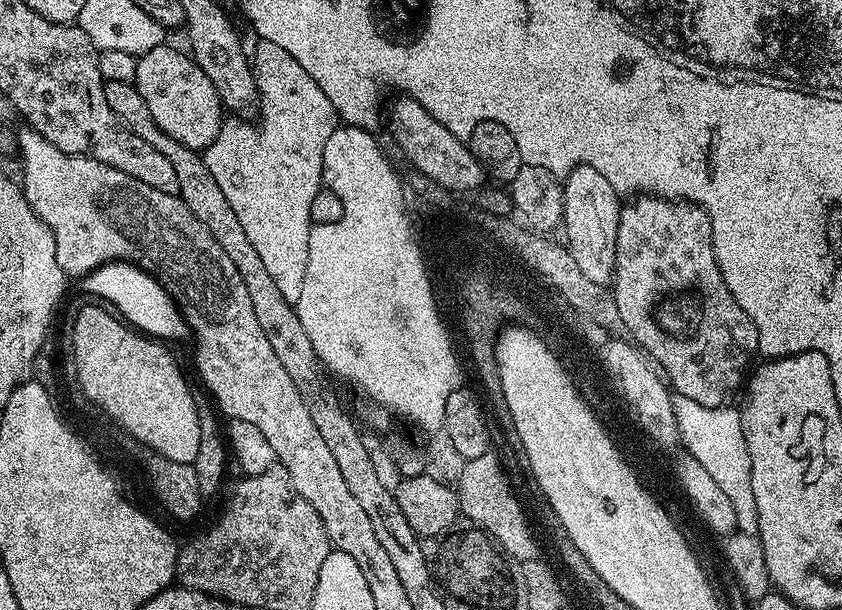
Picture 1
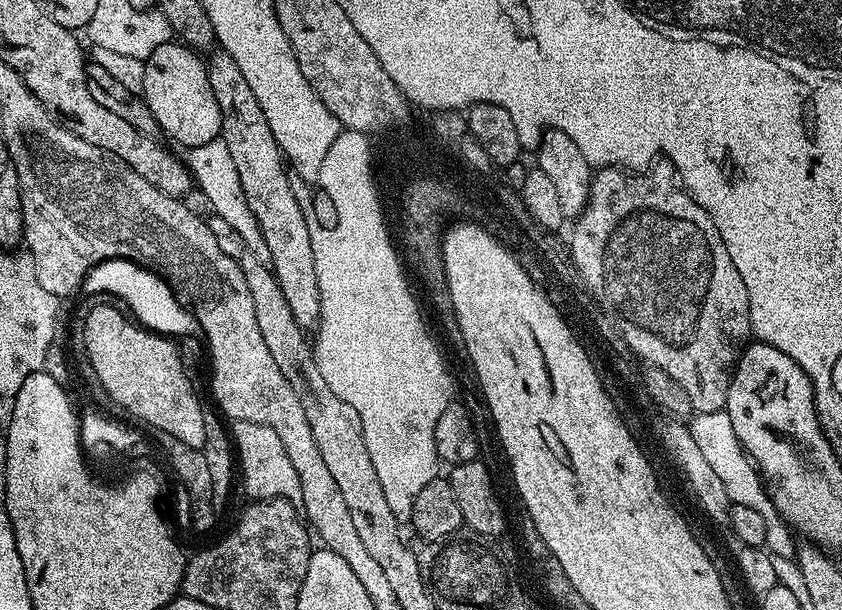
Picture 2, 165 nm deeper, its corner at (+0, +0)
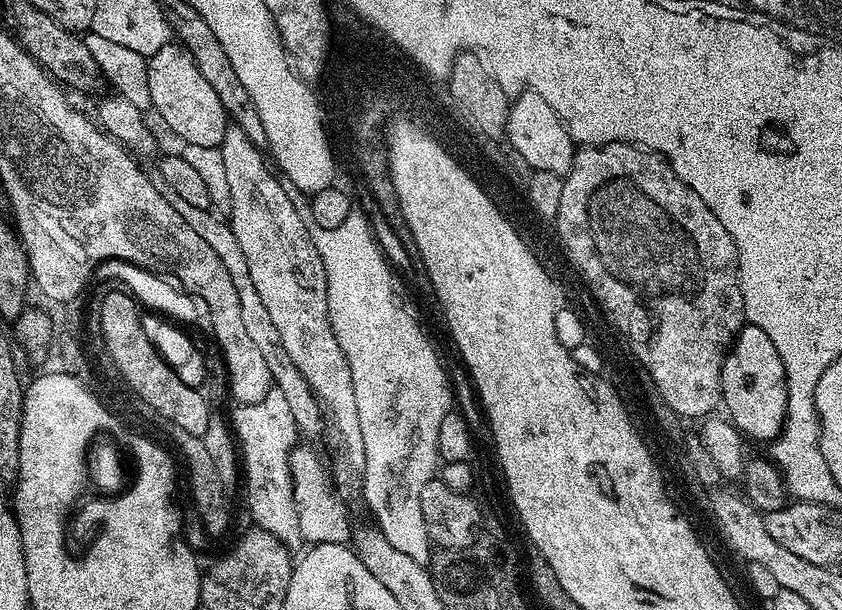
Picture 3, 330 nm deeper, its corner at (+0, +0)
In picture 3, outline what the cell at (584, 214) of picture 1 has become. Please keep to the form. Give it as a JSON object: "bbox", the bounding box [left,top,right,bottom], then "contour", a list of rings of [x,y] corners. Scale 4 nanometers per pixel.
{"bbox":[506,90,578,177],"contour":[[[527,90],[511,101],[506,140],[512,143],[513,150],[520,155],[517,157],[532,170],[537,172],[550,170],[550,174],[558,174],[562,177],[567,176],[578,151],[572,135],[566,130],[562,118],[558,118],[554,106],[550,106],[550,102],[542,98],[542,94]]]}

